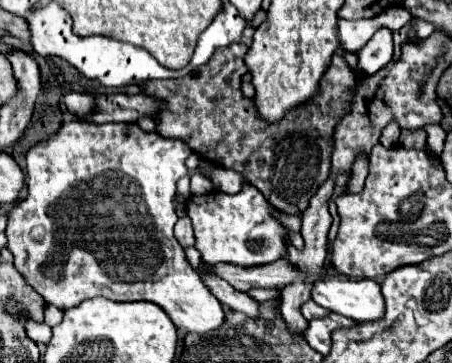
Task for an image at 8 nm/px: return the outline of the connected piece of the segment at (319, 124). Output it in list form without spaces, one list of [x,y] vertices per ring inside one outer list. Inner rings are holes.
[[[238,40],[238,44],[214,52],[210,64],[182,78],[146,82],[140,84],[140,88],[156,100],[166,100],[166,108],[162,108],[156,122],[160,136],[180,138],[206,162],[224,168],[230,164],[242,172],[276,210],[302,214],[310,204],[310,196],[314,196],[326,176],[330,176],[334,124],[338,124],[342,112],[350,108],[350,104],[346,104],[350,88],[342,86],[338,90],[338,82],[354,82],[354,70],[342,54],[334,54],[318,84],[318,92],[300,108],[286,112],[278,124],[266,124],[254,108],[254,98],[246,98],[240,88],[242,76],[248,72],[244,64],[246,50],[248,46]]]

